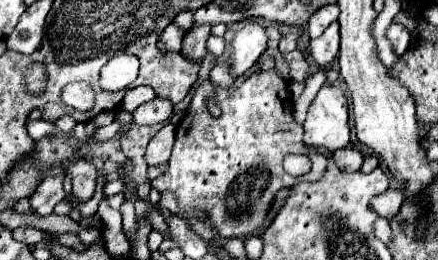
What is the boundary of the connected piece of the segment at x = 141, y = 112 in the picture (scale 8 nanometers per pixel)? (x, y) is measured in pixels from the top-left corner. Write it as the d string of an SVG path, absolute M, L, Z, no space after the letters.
M161 97L149 103L143 103L133 111L133 119L137 125L155 125L155 123L167 121L171 115L173 115L173 103Z

